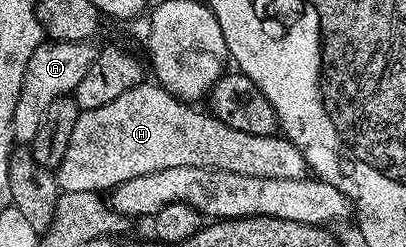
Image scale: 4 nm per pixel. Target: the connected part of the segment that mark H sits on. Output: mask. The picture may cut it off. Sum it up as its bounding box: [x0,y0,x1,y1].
[54,81,308,193]

